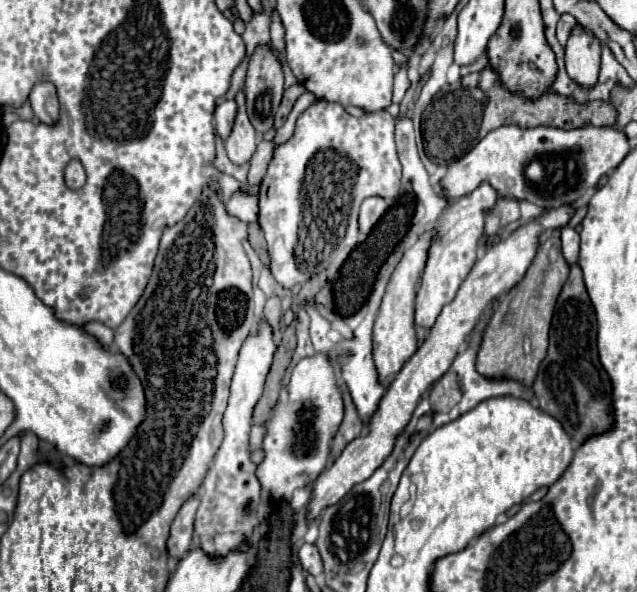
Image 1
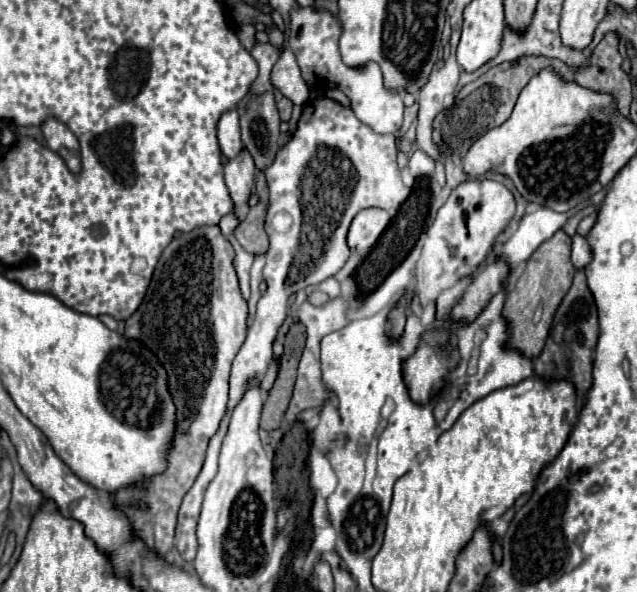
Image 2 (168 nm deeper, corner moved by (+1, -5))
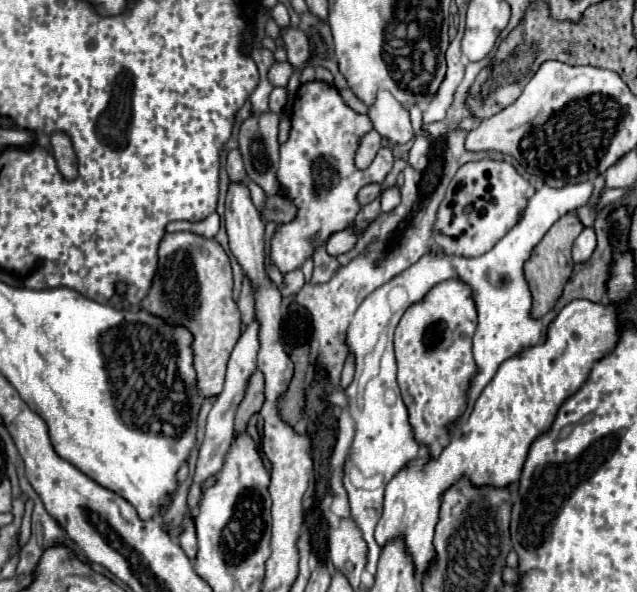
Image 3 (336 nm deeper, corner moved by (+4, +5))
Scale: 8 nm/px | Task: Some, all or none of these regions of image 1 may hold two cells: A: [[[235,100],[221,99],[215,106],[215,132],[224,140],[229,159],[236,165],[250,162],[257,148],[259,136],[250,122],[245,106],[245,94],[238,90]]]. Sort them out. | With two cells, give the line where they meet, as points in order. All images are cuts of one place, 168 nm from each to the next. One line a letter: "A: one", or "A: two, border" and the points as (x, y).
A: two, border (235, 100), (235, 117), (225, 140)

